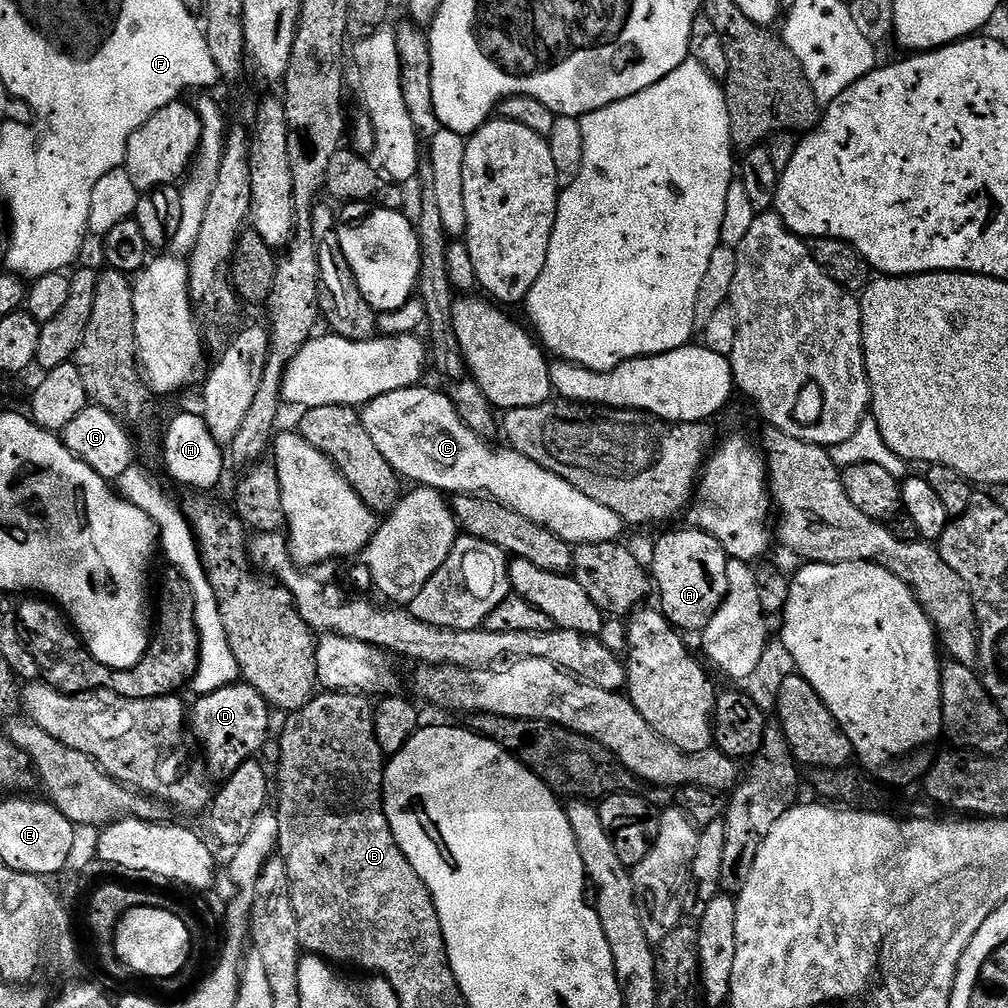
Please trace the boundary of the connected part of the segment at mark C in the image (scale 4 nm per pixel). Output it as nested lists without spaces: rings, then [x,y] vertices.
[[[413,386],[394,390],[390,394],[382,394],[374,398],[369,404],[363,405],[362,415],[366,434],[370,434],[374,446],[382,450],[386,462],[396,471],[397,476],[405,481],[425,488],[436,488],[445,494],[483,494],[502,502],[508,508],[513,508],[522,518],[530,518],[530,522],[538,522],[546,530],[558,534],[567,544],[579,546],[581,544],[611,544],[619,541],[620,536],[626,531],[624,519],[610,506],[602,506],[602,502],[594,502],[594,498],[586,498],[582,490],[570,486],[566,478],[558,478],[549,468],[538,466],[538,462],[530,462],[522,453],[511,447],[496,448],[492,452],[493,445],[484,437],[474,434],[458,418],[458,410],[446,398],[443,391],[435,387]]]

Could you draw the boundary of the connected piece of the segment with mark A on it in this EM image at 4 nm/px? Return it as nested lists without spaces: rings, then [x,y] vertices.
[[[691,526],[683,527],[677,532],[666,533],[653,546],[650,575],[658,596],[660,592],[659,611],[663,612],[673,628],[685,633],[699,633],[710,622],[728,593],[726,566],[730,558],[709,532]]]

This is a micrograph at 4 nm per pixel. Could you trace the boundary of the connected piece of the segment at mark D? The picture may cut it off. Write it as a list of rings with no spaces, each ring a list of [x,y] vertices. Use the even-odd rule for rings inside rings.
[[[237,682],[228,684],[222,690],[214,690],[210,694],[200,696],[197,704],[190,708],[190,732],[200,739],[200,744],[204,747],[204,756],[208,759],[206,772],[209,777],[227,778],[242,766],[242,762],[259,757],[262,746],[270,739],[268,731],[272,728],[273,709],[269,708],[266,698],[254,690],[254,686]]]

